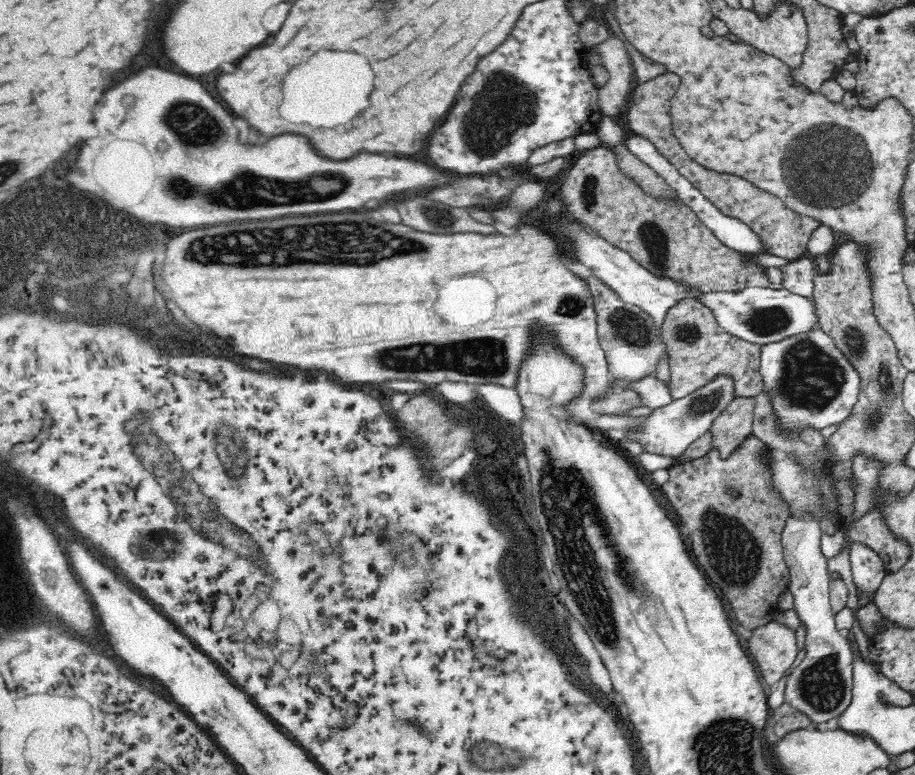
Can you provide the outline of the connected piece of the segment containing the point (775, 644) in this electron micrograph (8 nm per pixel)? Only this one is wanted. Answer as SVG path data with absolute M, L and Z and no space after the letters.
M779 619L755 628L745 648L751 654L762 682L772 688L790 672L800 652L796 628Z

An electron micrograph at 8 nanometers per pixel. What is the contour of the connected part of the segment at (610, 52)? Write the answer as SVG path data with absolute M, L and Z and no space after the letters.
M612 35L610 40L598 44L598 47L604 53L604 67L608 69L610 78L604 86L598 87L597 107L600 114L615 117L629 104L628 98L632 92L630 57L620 35Z

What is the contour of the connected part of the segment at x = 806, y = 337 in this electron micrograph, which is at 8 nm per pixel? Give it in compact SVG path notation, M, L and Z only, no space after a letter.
M816 323L806 332L762 346L760 376L776 433L786 441L804 441L809 433L839 426L857 401L859 378L832 338Z

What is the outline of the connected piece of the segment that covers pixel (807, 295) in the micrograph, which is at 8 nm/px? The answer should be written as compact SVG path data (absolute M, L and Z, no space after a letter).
M805 257L782 267L784 271L784 288L804 301L813 301L812 279L816 275L814 259Z

